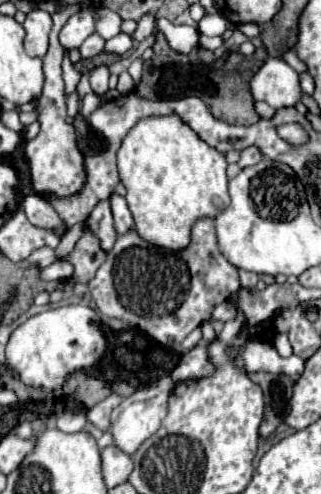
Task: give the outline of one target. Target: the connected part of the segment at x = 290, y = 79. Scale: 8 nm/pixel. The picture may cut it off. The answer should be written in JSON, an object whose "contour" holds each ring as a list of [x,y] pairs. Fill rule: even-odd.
{"contour":[[[267,57],[259,71],[251,77],[249,87],[255,101],[265,101],[273,109],[291,107],[301,95],[297,71],[279,57]]]}

